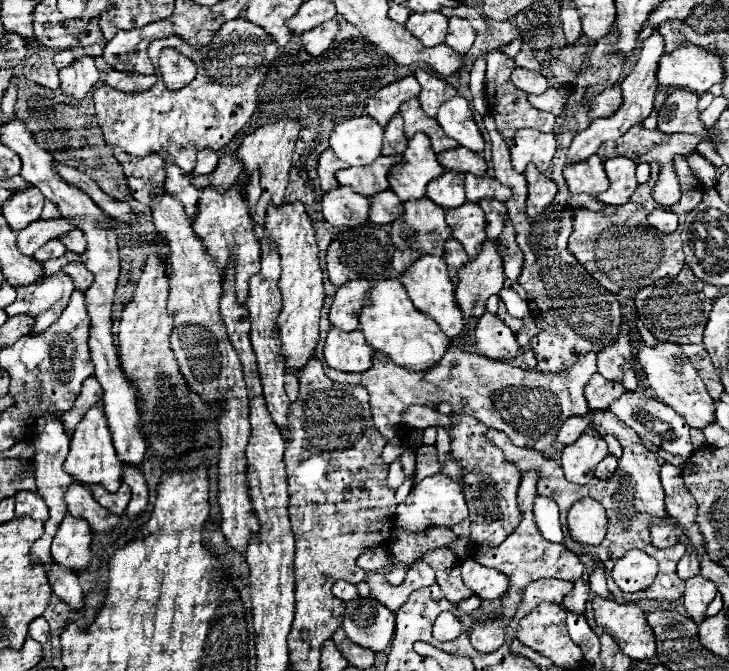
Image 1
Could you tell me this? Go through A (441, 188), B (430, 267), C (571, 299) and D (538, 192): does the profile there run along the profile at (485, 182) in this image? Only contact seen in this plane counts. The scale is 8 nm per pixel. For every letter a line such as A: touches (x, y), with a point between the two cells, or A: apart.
A: touches (464, 187)
B: apart
C: touches (505, 185)
D: apart

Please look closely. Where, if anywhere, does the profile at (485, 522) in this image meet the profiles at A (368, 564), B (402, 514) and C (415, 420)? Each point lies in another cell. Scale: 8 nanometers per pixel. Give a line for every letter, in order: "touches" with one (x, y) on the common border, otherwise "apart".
A: apart
B: touches (465, 500)
C: touches (452, 422)

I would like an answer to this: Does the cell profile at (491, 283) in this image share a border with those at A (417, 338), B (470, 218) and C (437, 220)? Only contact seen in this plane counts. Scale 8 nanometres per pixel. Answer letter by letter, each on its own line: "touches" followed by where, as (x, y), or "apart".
A: apart
B: touches (479, 252)
C: apart

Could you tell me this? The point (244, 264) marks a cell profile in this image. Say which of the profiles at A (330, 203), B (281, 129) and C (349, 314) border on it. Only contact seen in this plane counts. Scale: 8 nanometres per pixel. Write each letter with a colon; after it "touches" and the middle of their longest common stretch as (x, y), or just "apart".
A: apart
B: touches (250, 214)
C: apart

